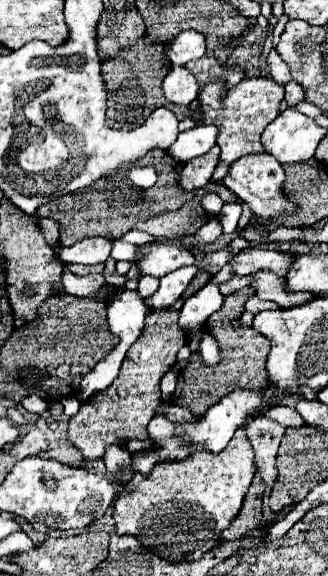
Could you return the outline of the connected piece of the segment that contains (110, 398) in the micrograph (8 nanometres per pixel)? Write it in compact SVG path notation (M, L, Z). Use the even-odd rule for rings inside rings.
M151 309L151 313L145 319L143 333L127 351L119 377L109 385L109 389L103 389L95 393L91 399L83 401L79 413L69 419L69 439L77 449L81 449L85 459L103 457L107 445L125 445L131 439L147 439L147 423L153 419L153 413L161 403L159 381L177 363L177 351L183 345L187 345L187 341L189 335L179 327L179 309Z

